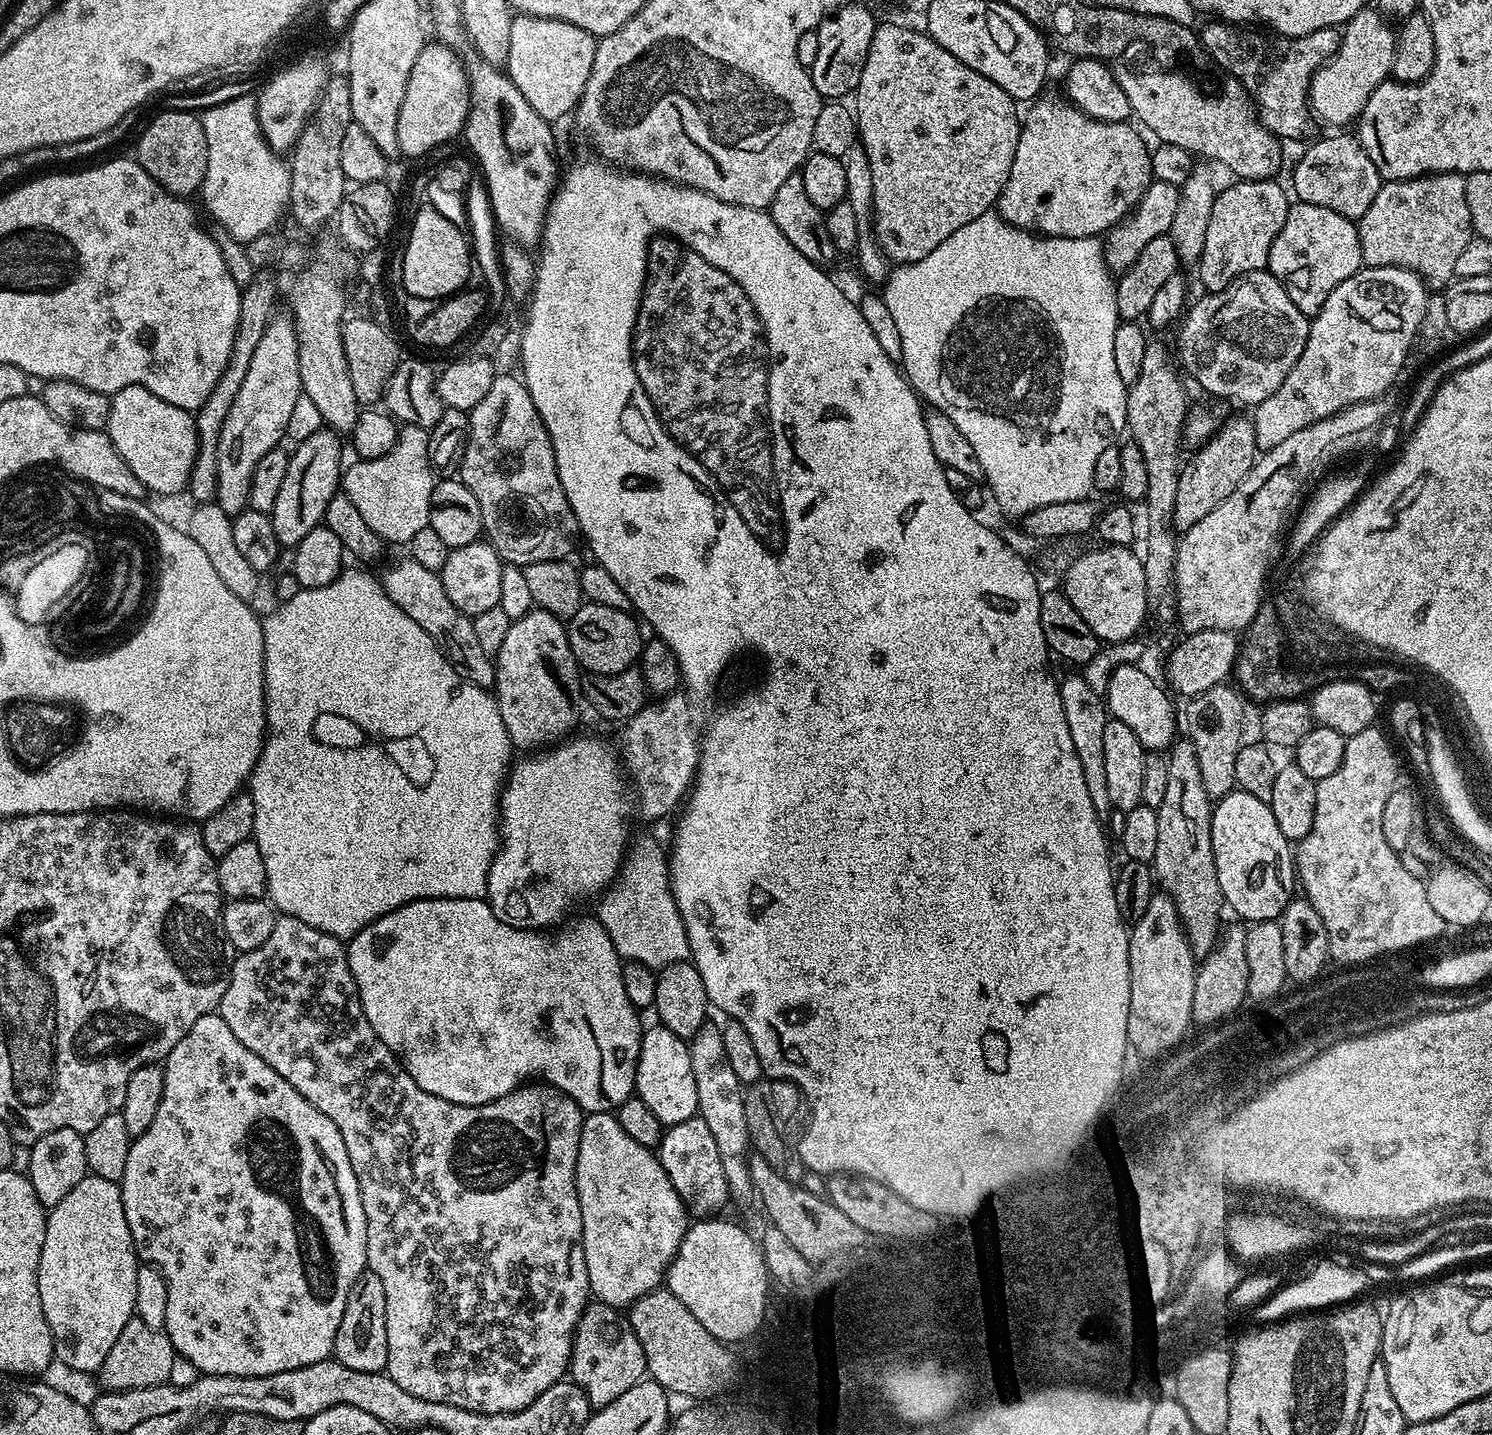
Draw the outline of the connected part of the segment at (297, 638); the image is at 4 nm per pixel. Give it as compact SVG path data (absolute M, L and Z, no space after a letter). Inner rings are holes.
M349 567L341 571L340 576L330 586L318 586L317 588L306 588L294 598L283 601L273 616L264 616L264 705L266 706L266 718L268 719L268 730L264 737L264 749L260 752L258 762L254 766L250 777L250 791L254 802L254 830L252 839L255 840L258 850L262 850L262 862L266 862L266 882L268 890L267 899L277 913L285 916L293 916L306 926L314 926L314 930L322 930L331 936L351 938L360 933L363 928L370 926L378 918L398 910L415 900L433 900L434 898L470 898L479 900L487 893L488 875L492 859L502 843L502 829L498 823L500 815L500 793L510 771L510 765L514 760L514 749L512 739L506 730L506 722L502 722L502 714L498 714L498 702L495 695L487 688L476 688L469 682L463 680L458 673L453 672L452 665L447 663L442 650L436 647L436 640L428 637L420 630L412 619L404 615L404 611L396 605L386 594L383 583L376 580L368 572L359 572L358 569Z

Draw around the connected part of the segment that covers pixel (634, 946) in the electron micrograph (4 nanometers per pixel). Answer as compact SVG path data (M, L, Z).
M640 836L631 841L630 847L626 852L626 859L623 861L622 867L614 881L614 883L605 888L602 895L599 897L600 905L594 909L594 915L600 921L600 925L605 928L610 934L610 938L614 942L614 950L620 955L621 961L641 964L653 970L665 968L667 964L672 964L675 960L687 960L690 957L690 942L686 938L686 926L682 922L682 914L678 910L678 906L674 902L674 894L672 893L672 883L668 877L668 857L665 849L660 849L660 844L652 836Z

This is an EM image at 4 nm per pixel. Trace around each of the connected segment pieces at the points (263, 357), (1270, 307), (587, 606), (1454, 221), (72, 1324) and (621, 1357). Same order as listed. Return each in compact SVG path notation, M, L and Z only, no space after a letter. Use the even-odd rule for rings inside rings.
M277 311L266 326L265 334L255 347L246 378L242 381L241 390L230 407L226 420L222 422L222 434L218 438L218 486L215 503L220 505L227 516L236 516L248 507L250 498L250 478L254 478L254 468L262 454L281 447L290 426L290 414L302 396L300 386L300 367L298 366L298 346L300 339L296 333L296 323L287 311Z
M1267 270L1247 272L1245 276L1239 276L1230 286L1226 286L1217 292L1204 294L1204 297L1195 304L1196 301L1185 311L1178 324L1178 329L1180 328L1180 356L1178 352L1178 360L1182 368L1182 363L1184 363L1185 369L1183 368L1183 371L1185 373L1188 371L1212 396L1221 396L1224 400L1237 400L1238 403L1249 404L1249 406L1266 402L1266 398L1270 398L1270 394L1274 394L1274 390L1278 390L1278 386L1282 386L1282 382L1286 382L1286 374L1298 362L1298 358L1306 346L1308 325L1310 323L1309 317L1304 316L1302 310L1298 310L1298 306L1294 306L1294 302L1290 302L1290 294L1286 294L1286 290L1278 282L1278 278L1274 278L1271 272Z
M585 602L572 615L571 620L567 621L566 627L570 650L574 654L576 663L585 673L618 674L622 670L633 667L640 659L641 625L631 611L623 612L614 606Z
M1433 172L1431 176L1415 176L1413 180L1390 180L1381 183L1378 194L1366 210L1364 217L1358 221L1360 230L1360 245L1362 246L1362 258L1364 264L1369 268L1405 268L1411 272L1416 272L1419 276L1424 277L1425 281L1433 289L1443 289L1445 285L1453 279L1454 266L1458 262L1459 256L1462 255L1462 249L1466 247L1466 242L1470 242L1474 235L1472 231L1472 219L1470 218L1470 206L1466 206L1466 179L1459 172Z
M86 1175L66 1198L62 1198L62 1202L58 1202L58 1206L51 1208L47 1217L46 1238L38 1262L38 1294L50 1326L52 1350L55 1359L61 1360L66 1367L96 1374L102 1362L106 1362L106 1354L110 1354L114 1342L118 1342L122 1326L134 1319L135 1312L132 1311L136 1308L136 1291L140 1288L141 1265L126 1222L119 1183Z
M589 1302L576 1327L570 1361L570 1379L586 1394L589 1405L596 1410L605 1408L614 1398L622 1398L630 1386L645 1379L647 1371L642 1342L638 1342L627 1315L608 1304Z

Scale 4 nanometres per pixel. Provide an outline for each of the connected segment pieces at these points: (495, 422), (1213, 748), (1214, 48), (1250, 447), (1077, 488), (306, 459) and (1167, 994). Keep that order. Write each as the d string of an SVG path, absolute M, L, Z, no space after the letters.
M497 374L490 382L490 390L482 402L474 406L468 418L468 445L460 463L458 478L478 498L482 509L482 522L487 539L496 547L501 560L510 564L533 564L571 557L576 548L576 536L581 535L580 523L562 490L558 478L558 466L554 458L554 446L550 434L530 398L530 390L519 375Z
M1225 682L1202 690L1202 694L1187 701L1188 709L1182 712L1182 720L1188 723L1187 737L1194 742L1198 750L1198 770L1202 773L1202 786L1206 786L1208 799L1215 802L1237 787L1236 763L1238 750L1245 743L1244 737L1244 704L1245 697L1239 687Z
M1219 18L1207 22L1209 24L1198 32L1207 59L1210 58L1218 67L1225 68L1227 75L1244 87L1252 97L1258 119L1265 128L1285 141L1307 141L1315 137L1318 124L1310 111L1308 87L1312 85L1316 71L1338 50L1341 29L1323 28L1314 30L1314 34L1290 37L1265 34L1255 27L1233 24Z
M1229 415L1212 437L1191 453L1192 457L1183 461L1178 478L1178 495L1172 511L1172 527L1183 530L1202 522L1214 506L1226 502L1234 494L1238 482L1250 474L1258 455L1256 446L1256 426L1247 415Z
M990 211L974 218L974 222L966 222L962 230L954 230L954 234L930 250L926 258L913 264L893 267L882 285L884 301L898 326L898 335L902 338L899 363L908 383L921 401L946 414L946 418L950 418L971 446L974 446L974 454L978 456L984 471L983 479L988 482L987 491L990 496L992 491L992 496L1002 511L1009 512L1016 518L1023 518L1026 513L1038 510L1038 506L1050 506L1050 502L1085 499L1093 491L1094 466L1098 462L1098 454L1117 443L1116 435L1125 431L1128 422L1128 388L1122 378L1118 378L1114 362L1114 330L1121 323L1121 318L1116 305L1114 276L1104 260L1104 252L1105 245L1100 236L1042 236L1007 224L995 211Z
M321 428L310 434L310 438L299 441L295 445L296 449L291 449L286 466L286 479L278 490L278 498L270 513L274 538L281 549L295 549L296 544L302 542L306 534L310 534L310 530L321 527L326 507L341 487L342 452L339 440L339 435L333 430Z
M1160 890L1150 898L1146 914L1131 925L1128 934L1128 957L1130 958L1130 1018L1126 1032L1132 1035L1144 1052L1170 1051L1175 1049L1193 1023L1191 1006L1194 1001L1194 984L1198 967L1198 957L1192 951L1188 935L1184 933L1184 923L1167 892Z

